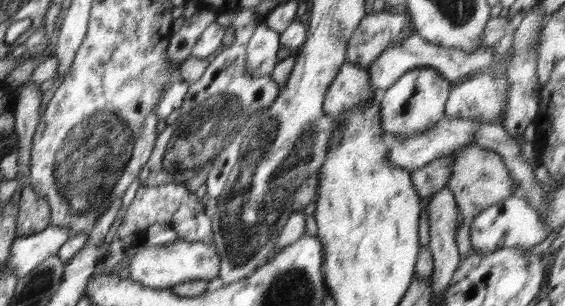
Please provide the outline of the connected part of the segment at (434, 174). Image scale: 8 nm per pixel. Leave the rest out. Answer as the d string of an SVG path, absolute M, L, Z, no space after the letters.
M443 155L412 171L411 181L420 198L433 195L448 185L453 162L453 156Z

